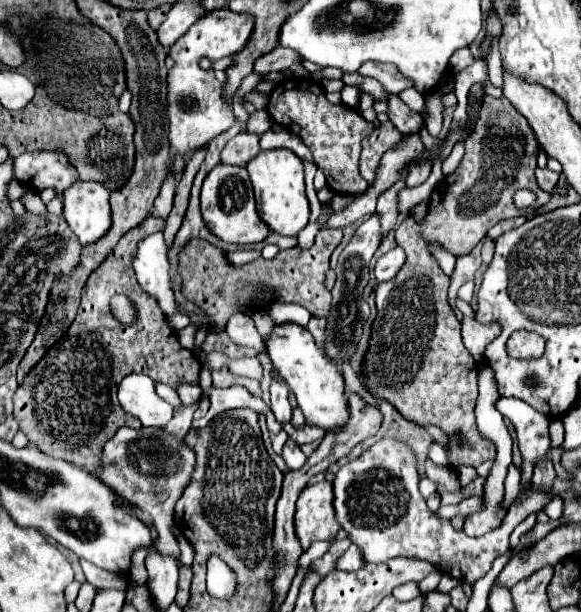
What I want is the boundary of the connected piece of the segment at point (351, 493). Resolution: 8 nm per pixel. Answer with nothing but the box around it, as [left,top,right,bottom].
[333,438,547,584]

